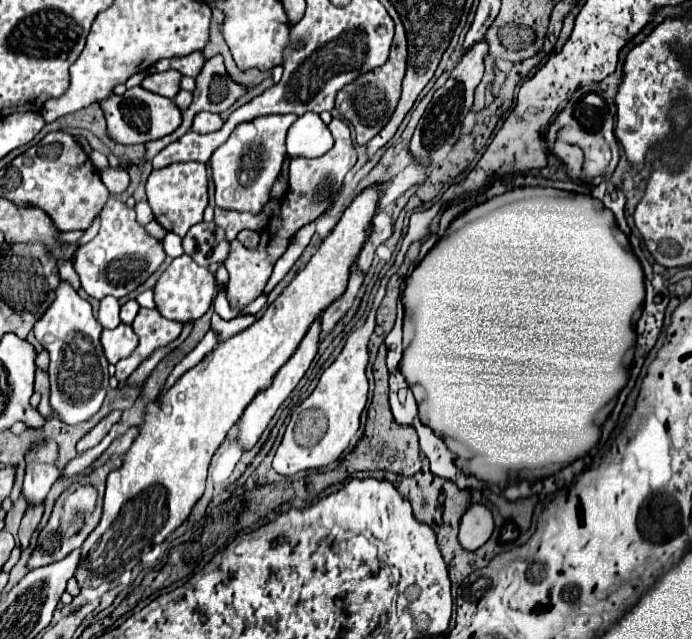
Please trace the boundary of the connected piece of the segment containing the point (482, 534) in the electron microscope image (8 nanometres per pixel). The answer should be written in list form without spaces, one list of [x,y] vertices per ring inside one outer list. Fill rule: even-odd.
[[[471,505],[459,525],[459,543],[467,551],[475,551],[487,543],[493,533],[493,517],[485,505]]]

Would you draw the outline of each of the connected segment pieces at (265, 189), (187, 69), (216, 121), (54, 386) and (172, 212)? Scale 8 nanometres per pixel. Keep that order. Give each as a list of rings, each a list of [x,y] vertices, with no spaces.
[[[265,115],[253,119],[251,123],[239,123],[229,139],[211,155],[211,171],[215,181],[215,203],[221,209],[261,213],[267,199],[271,197],[271,187],[279,177],[283,155],[285,155],[285,135],[293,125],[295,115]]]
[[[193,51],[193,53],[183,55],[183,57],[169,57],[169,59],[161,59],[161,61],[157,61],[157,63],[149,69],[149,73],[165,71],[165,69],[177,69],[177,71],[181,71],[183,75],[197,77],[199,71],[203,69],[203,63],[205,63],[203,51]]]
[[[199,113],[193,119],[193,131],[195,133],[211,133],[211,131],[217,131],[221,125],[223,125],[223,121],[217,113]]]
[[[61,281],[55,289],[51,307],[39,317],[33,327],[39,343],[49,351],[51,365],[51,407],[67,423],[77,425],[95,415],[105,399],[109,387],[107,359],[101,345],[101,323],[93,317],[91,303],[71,287],[69,281]]]
[[[191,161],[191,163],[173,163],[163,169],[155,169],[149,179],[147,199],[153,209],[153,215],[161,227],[175,233],[189,231],[191,225],[203,219],[203,211],[207,207],[207,173],[205,165]]]

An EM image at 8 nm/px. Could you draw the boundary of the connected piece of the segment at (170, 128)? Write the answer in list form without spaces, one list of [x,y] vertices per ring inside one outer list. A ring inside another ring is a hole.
[[[143,87],[127,89],[127,93],[123,97],[111,95],[109,99],[101,101],[101,107],[103,107],[105,119],[107,119],[109,137],[115,143],[123,143],[123,145],[149,143],[153,139],[165,137],[167,133],[173,133],[181,123],[181,111],[177,109],[177,105],[171,99],[145,91]]]

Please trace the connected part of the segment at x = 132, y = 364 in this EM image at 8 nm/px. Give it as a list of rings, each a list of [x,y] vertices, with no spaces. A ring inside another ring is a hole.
[[[153,307],[153,309],[141,309],[137,313],[137,317],[135,317],[135,323],[131,327],[133,327],[133,331],[139,337],[139,345],[133,351],[131,357],[121,359],[115,365],[117,367],[115,377],[119,381],[125,381],[147,357],[153,355],[153,351],[157,351],[157,349],[167,347],[169,343],[173,343],[179,337],[179,333],[183,329],[183,323],[165,319],[157,311],[157,307]]]

